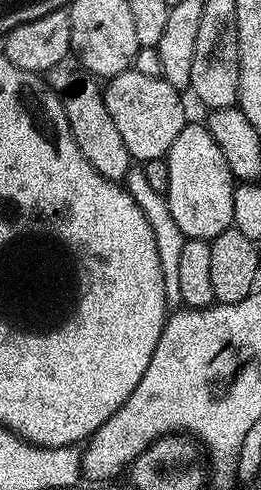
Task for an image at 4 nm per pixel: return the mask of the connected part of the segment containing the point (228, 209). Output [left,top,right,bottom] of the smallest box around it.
[166,123,237,242]

